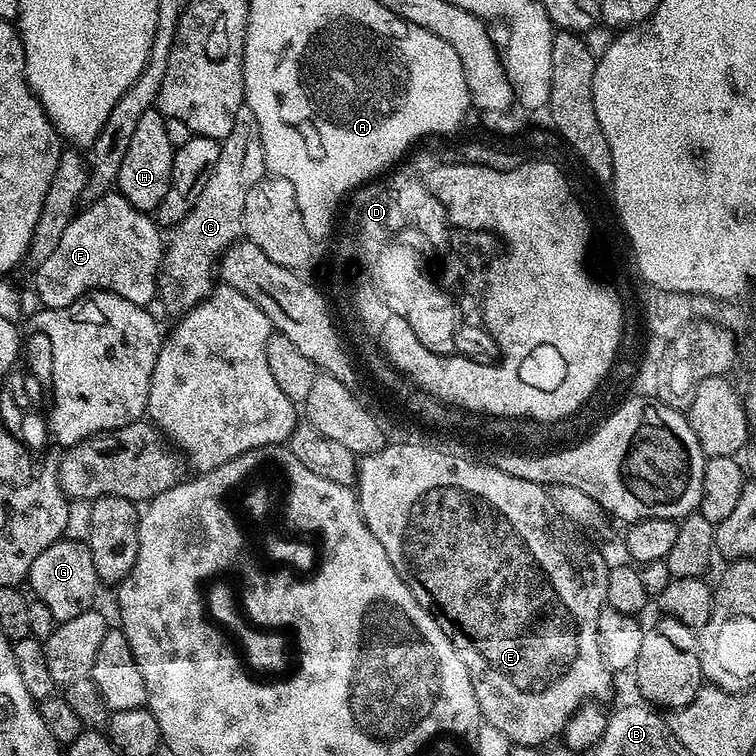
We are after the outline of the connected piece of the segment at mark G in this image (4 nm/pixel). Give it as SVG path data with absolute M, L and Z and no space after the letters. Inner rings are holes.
M61 538L46 546L46 550L34 558L34 566L30 566L26 584L32 587L31 595L43 602L57 622L78 618L78 614L89 611L95 605L92 603L96 600L98 581L94 558L90 558L87 543Z

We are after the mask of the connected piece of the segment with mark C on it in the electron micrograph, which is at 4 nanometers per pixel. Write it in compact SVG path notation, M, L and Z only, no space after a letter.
M247 106L240 108L234 122L234 130L226 134L220 146L218 162L214 166L214 174L210 174L210 182L202 190L198 202L194 202L194 210L182 218L182 222L173 224L166 236L164 259L160 262L160 274L156 277L159 303L164 303L168 312L183 314L198 306L212 292L218 280L218 265L221 257L236 241L245 235L243 214L249 191L266 176L266 154L262 146L262 130L258 126L258 118Z

